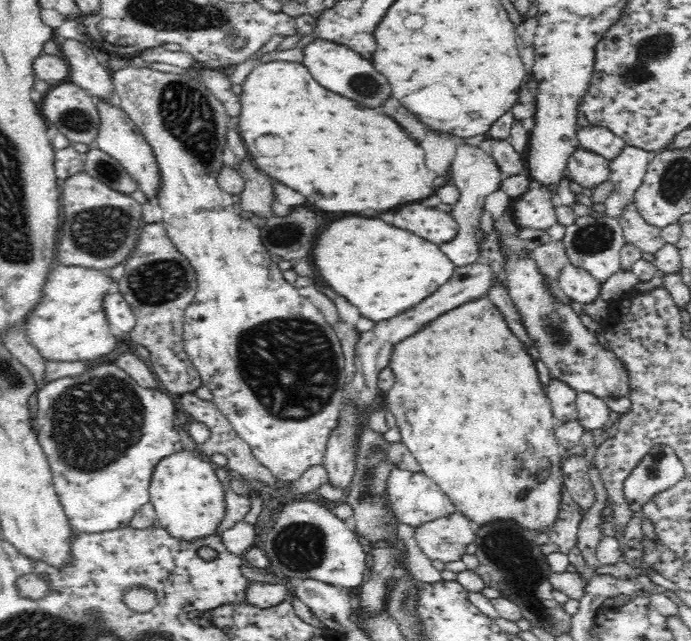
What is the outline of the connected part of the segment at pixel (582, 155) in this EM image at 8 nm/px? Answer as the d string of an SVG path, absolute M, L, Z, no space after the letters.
M578 146L567 158L566 170L572 180L580 186L592 188L609 178L609 160L596 152Z

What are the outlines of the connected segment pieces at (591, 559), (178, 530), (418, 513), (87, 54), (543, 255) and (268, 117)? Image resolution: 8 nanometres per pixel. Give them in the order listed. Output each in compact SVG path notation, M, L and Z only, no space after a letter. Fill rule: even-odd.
M594 464L589 469L589 479L594 487L595 501L592 507L583 512L581 521L577 526L577 544L581 550L585 565L594 573L598 566L597 548L603 538L600 524L602 510L606 503L606 488Z
M186 450L166 456L152 475L150 502L156 508L160 528L182 543L216 536L226 518L226 490L212 464Z
M396 467L388 477L386 493L394 515L414 527L458 512L442 488L422 472L408 472Z
M66 38L61 41L59 50L69 66L69 82L88 90L102 102L112 100L115 92L112 72L98 63L91 46Z
M548 241L544 245L538 246L533 251L533 257L536 259L540 271L546 275L546 279L548 279L548 283L550 283L550 291L552 291L558 299L562 299L564 303L570 304L572 300L564 296L563 290L557 283L557 276L561 266L569 262L563 241Z
M271 61L266 63L258 63L253 66L252 70L245 78L246 84L242 86L244 88L244 102L242 102L242 116L239 116L240 120L240 134L244 138L244 144L248 146L248 152L250 156L254 158L254 162L266 172L270 174L272 178L280 180L282 184L302 192L306 196L306 200L322 210L330 210L330 212L386 212L386 210L392 210L396 206L404 206L404 204L410 204L410 202L418 202L418 200L424 200L428 196L432 196L434 192L434 178L436 174L432 170L428 170L426 166L426 156L424 156L424 148L412 140L412 136L396 122L392 120L390 116L378 112L376 108L368 108L356 100L350 100L342 94L336 94L336 92L330 92L328 88L322 88L312 76L310 72L304 68L303 63L293 63L286 61ZM270 136L276 136L278 142L282 142L280 148L258 148L258 140L260 138L270 138Z

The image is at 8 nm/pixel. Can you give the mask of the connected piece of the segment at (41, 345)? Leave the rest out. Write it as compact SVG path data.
M62 263L54 266L46 282L46 298L42 298L42 304L34 310L34 316L29 317L24 328L44 361L94 360L111 353L119 340L111 332L106 318L105 298L116 291L116 282L109 270Z

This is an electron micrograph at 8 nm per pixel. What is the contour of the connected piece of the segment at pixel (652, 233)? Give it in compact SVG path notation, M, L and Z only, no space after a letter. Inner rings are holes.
M632 201L623 205L615 219L623 228L625 242L633 244L644 254L655 254L666 243L661 228L648 224Z

